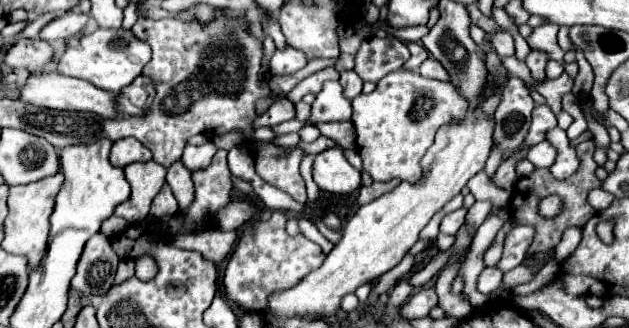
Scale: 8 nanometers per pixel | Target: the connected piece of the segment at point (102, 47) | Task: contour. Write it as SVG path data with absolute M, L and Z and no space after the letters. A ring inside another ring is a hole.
M96 29L92 35L84 35L80 37L80 41L66 47L64 55L58 61L58 71L68 77L90 81L94 87L100 87L104 91L120 93L122 87L130 85L140 75L142 67L150 61L150 55L152 49L148 47L148 43L138 41L130 31L120 29L118 33L114 29Z

